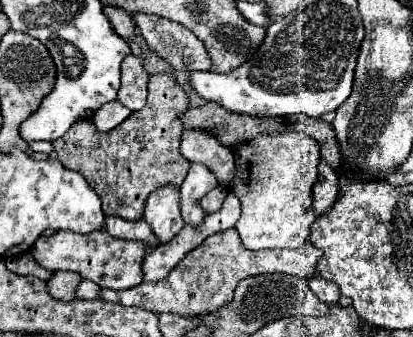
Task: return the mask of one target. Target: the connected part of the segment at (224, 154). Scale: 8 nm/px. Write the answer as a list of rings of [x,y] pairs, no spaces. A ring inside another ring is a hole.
[[[185,130],[181,136],[181,154],[189,162],[201,162],[209,166],[221,186],[229,186],[229,180],[235,176],[235,162],[231,148],[225,148],[213,134],[207,134],[207,130]]]

